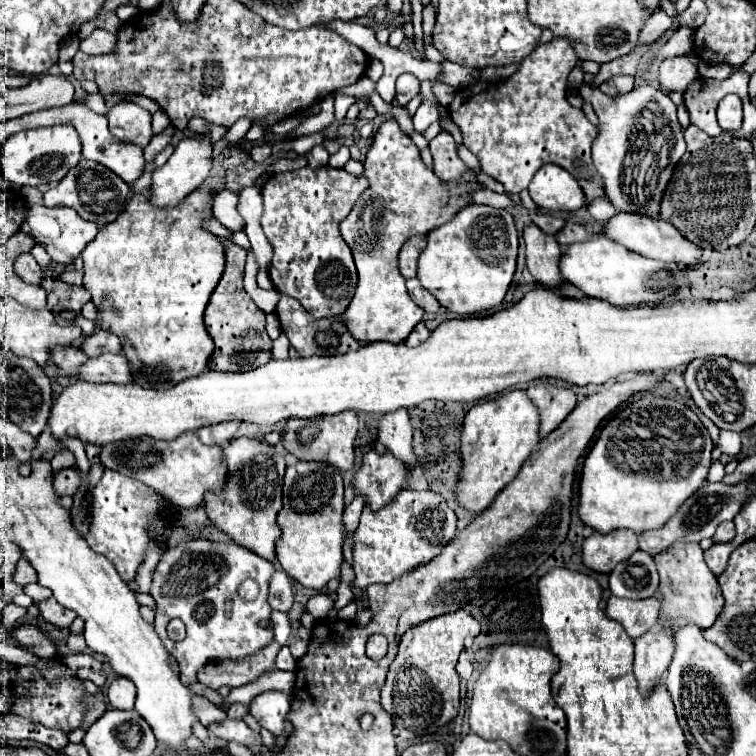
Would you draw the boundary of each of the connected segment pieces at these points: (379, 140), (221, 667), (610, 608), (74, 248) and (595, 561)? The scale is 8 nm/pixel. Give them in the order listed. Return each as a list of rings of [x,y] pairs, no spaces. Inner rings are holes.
[[[394,119],[384,121],[374,133],[372,147],[364,159],[364,175],[370,187],[356,201],[352,213],[340,223],[342,237],[352,249],[358,267],[356,295],[340,319],[360,343],[402,343],[422,321],[424,309],[410,299],[404,277],[398,271],[400,247],[410,237],[428,235],[432,229],[448,223],[460,209],[472,203],[470,193],[482,189],[482,185],[478,173],[470,167],[460,181],[444,183],[438,179],[434,171],[422,163],[418,147]]]
[[[272,641],[272,645],[256,653],[256,657],[244,657],[244,661],[212,661],[210,665],[204,665],[204,669],[200,669],[198,681],[212,689],[220,689],[222,685],[240,687],[254,681],[268,669],[274,669],[274,659],[278,651],[280,645]]]
[[[610,597],[606,605],[608,619],[620,623],[630,639],[644,635],[658,619],[660,601],[656,599],[620,599]]]
[[[30,205],[26,209],[26,219],[20,227],[24,233],[28,233],[30,237],[36,239],[36,243],[40,243],[50,257],[60,263],[60,265],[70,265],[72,261],[78,259],[78,255],[84,251],[84,247],[96,237],[98,227],[90,221],[80,219],[80,215],[74,209],[68,207],[56,207],[56,209],[48,209],[44,205]]]
[[[616,529],[612,533],[592,533],[582,543],[582,563],[590,571],[610,573],[620,561],[638,551],[638,535],[628,529]]]

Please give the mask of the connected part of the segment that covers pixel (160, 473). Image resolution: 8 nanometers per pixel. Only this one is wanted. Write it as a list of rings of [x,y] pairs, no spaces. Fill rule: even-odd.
[[[184,433],[172,441],[156,441],[152,437],[140,437],[140,439],[128,439],[128,441],[114,441],[112,445],[100,447],[100,463],[106,469],[118,471],[122,475],[134,477],[142,481],[146,487],[160,493],[170,505],[174,507],[200,507],[204,501],[204,493],[222,493],[224,491],[224,479],[226,479],[226,465],[222,461],[222,447],[218,445],[204,445],[196,433]]]

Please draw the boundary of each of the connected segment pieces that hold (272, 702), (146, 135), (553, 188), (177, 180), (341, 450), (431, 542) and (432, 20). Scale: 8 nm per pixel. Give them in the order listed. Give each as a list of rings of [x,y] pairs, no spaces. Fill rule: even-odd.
[[[264,691],[256,695],[248,705],[250,715],[274,737],[284,735],[288,709],[290,709],[290,697],[288,693],[280,693],[280,691]]]
[[[124,101],[112,107],[106,115],[110,133],[120,141],[146,147],[152,139],[152,115],[132,101]]]
[[[544,165],[532,179],[528,191],[538,207],[550,211],[576,211],[586,203],[578,181],[556,165]]]
[[[202,133],[194,139],[182,139],[176,145],[176,151],[168,159],[168,163],[154,171],[154,175],[152,175],[152,199],[150,201],[158,207],[178,205],[188,193],[198,189],[202,185],[202,181],[208,177],[208,171],[212,167],[212,147],[214,147],[214,143],[212,143],[208,133]]]
[[[356,411],[336,415],[318,415],[312,419],[288,419],[282,431],[282,445],[288,453],[302,461],[324,461],[336,465],[340,471],[354,469],[354,439],[358,433]]]
[[[410,491],[398,493],[392,505],[386,505],[378,513],[362,511],[360,525],[354,533],[354,587],[366,589],[372,583],[390,583],[414,567],[432,561],[442,547],[456,533],[456,515],[446,501],[434,491]]]
[[[426,5],[422,11],[422,28],[426,39],[430,41],[430,35],[432,35],[432,29],[434,29],[436,23],[436,10],[432,5]]]

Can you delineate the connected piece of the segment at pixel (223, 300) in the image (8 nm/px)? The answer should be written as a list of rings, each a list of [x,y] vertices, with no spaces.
[[[222,239],[226,245],[226,269],[210,297],[204,313],[204,325],[214,341],[214,353],[208,361],[212,371],[248,371],[272,359],[272,339],[266,335],[266,313],[256,307],[252,297],[244,291],[242,277],[246,265],[246,249]]]

